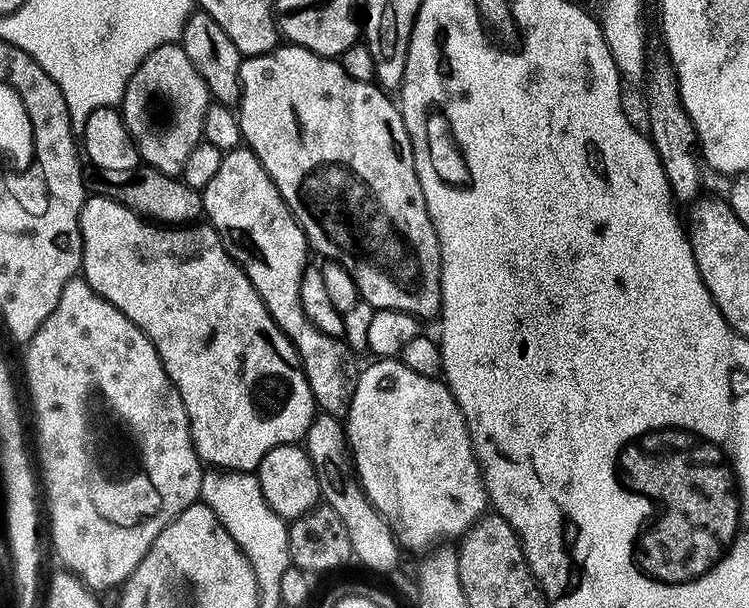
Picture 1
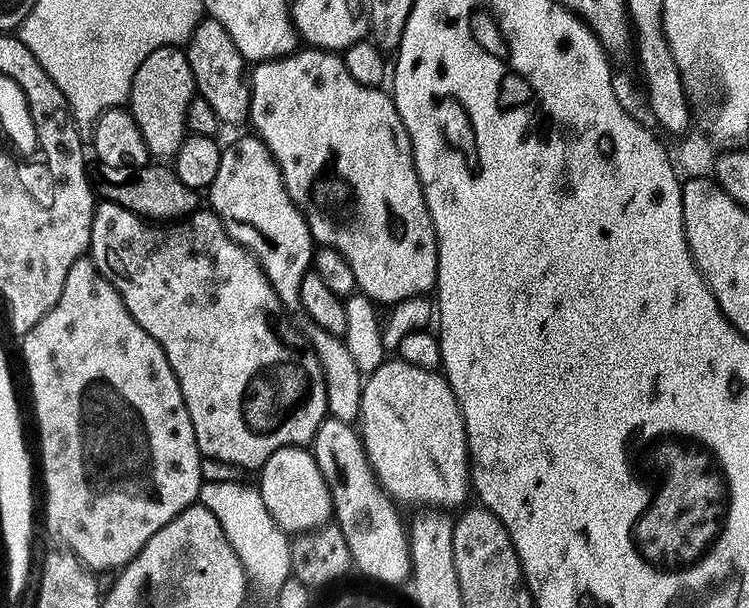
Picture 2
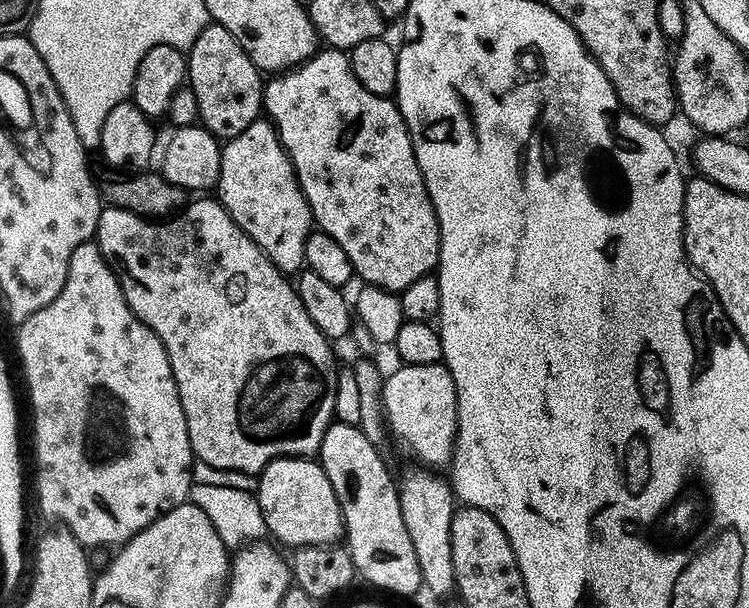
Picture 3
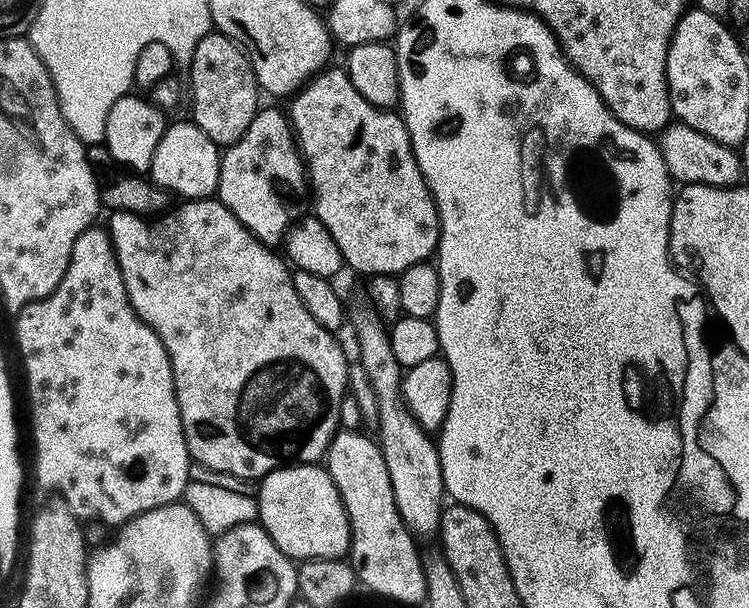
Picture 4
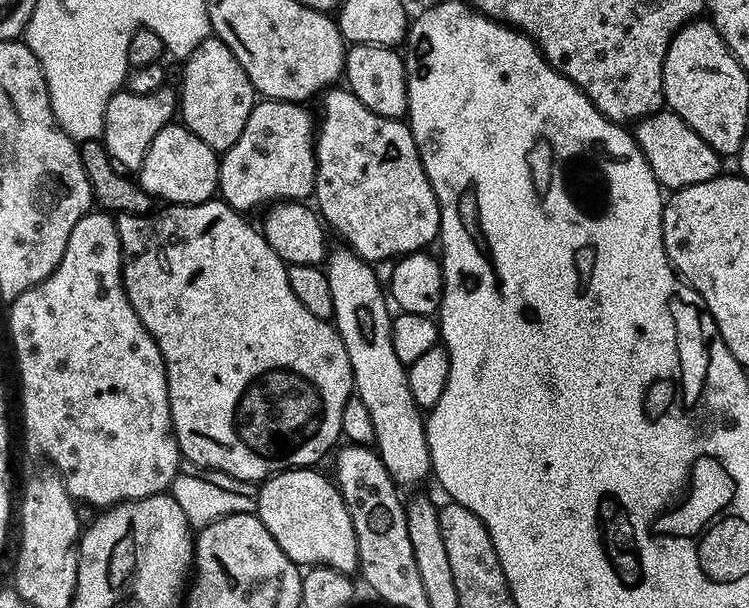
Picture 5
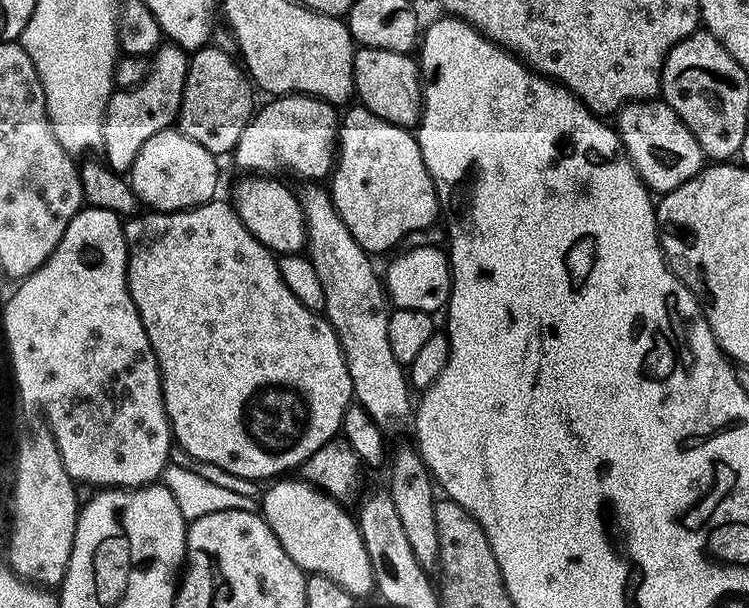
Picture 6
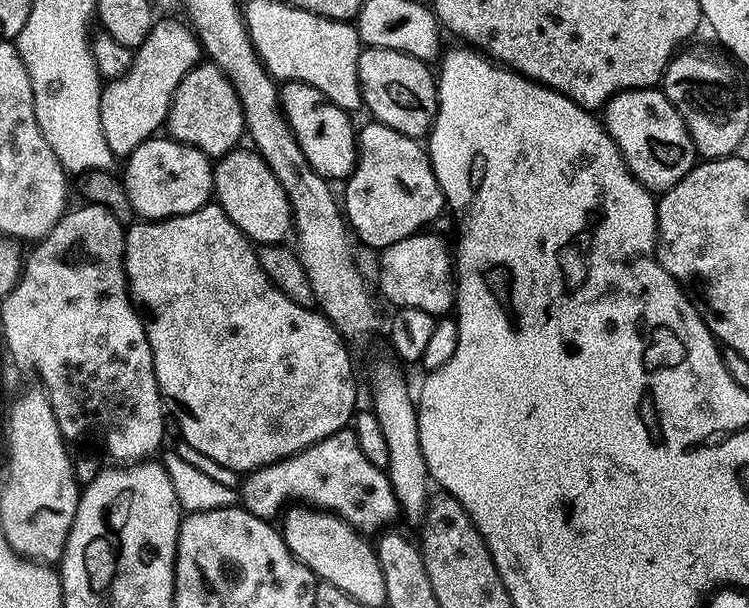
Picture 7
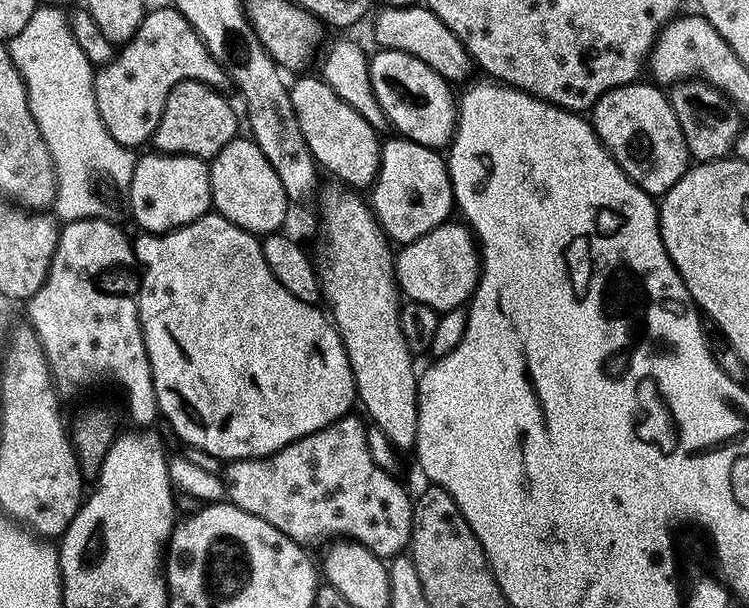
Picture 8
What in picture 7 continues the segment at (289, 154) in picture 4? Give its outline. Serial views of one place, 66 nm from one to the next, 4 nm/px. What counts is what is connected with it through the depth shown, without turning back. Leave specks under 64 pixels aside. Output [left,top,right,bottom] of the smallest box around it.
[280,80,358,181]

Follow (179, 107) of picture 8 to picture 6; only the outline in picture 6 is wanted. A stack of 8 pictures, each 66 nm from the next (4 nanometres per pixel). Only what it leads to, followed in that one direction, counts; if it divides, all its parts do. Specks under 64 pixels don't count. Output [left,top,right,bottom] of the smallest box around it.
[178,46,254,158]

